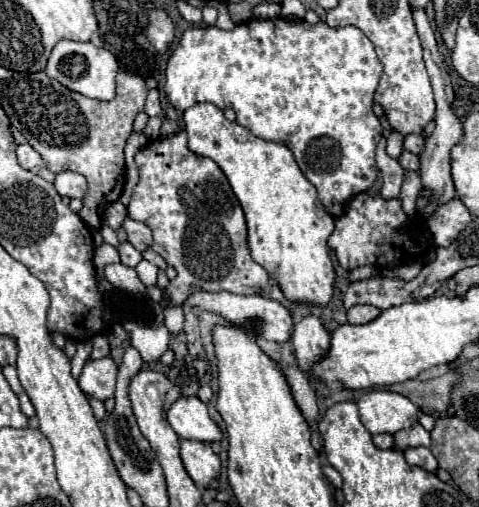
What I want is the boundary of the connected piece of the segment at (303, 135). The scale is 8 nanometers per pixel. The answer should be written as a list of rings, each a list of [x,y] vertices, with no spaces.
[[[247,20],[233,30],[189,28],[165,70],[165,94],[175,110],[187,110],[195,102],[211,102],[219,108],[233,106],[237,122],[255,136],[287,144],[311,184],[315,184],[321,204],[331,216],[341,216],[345,202],[373,186],[377,178],[375,150],[382,138],[381,122],[373,114],[373,92],[383,66],[371,40],[355,26],[329,28],[325,22],[309,26],[305,20]]]

